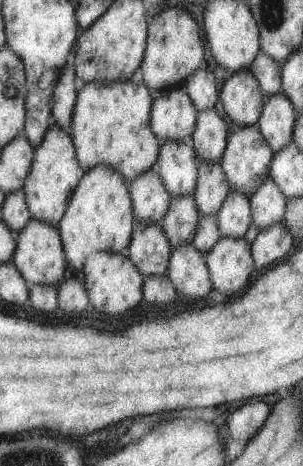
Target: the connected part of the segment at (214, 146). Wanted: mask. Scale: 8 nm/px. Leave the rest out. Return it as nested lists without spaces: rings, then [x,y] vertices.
[[[214,110],[197,113],[193,134],[189,137],[195,155],[203,162],[219,161],[227,142],[223,118]]]

